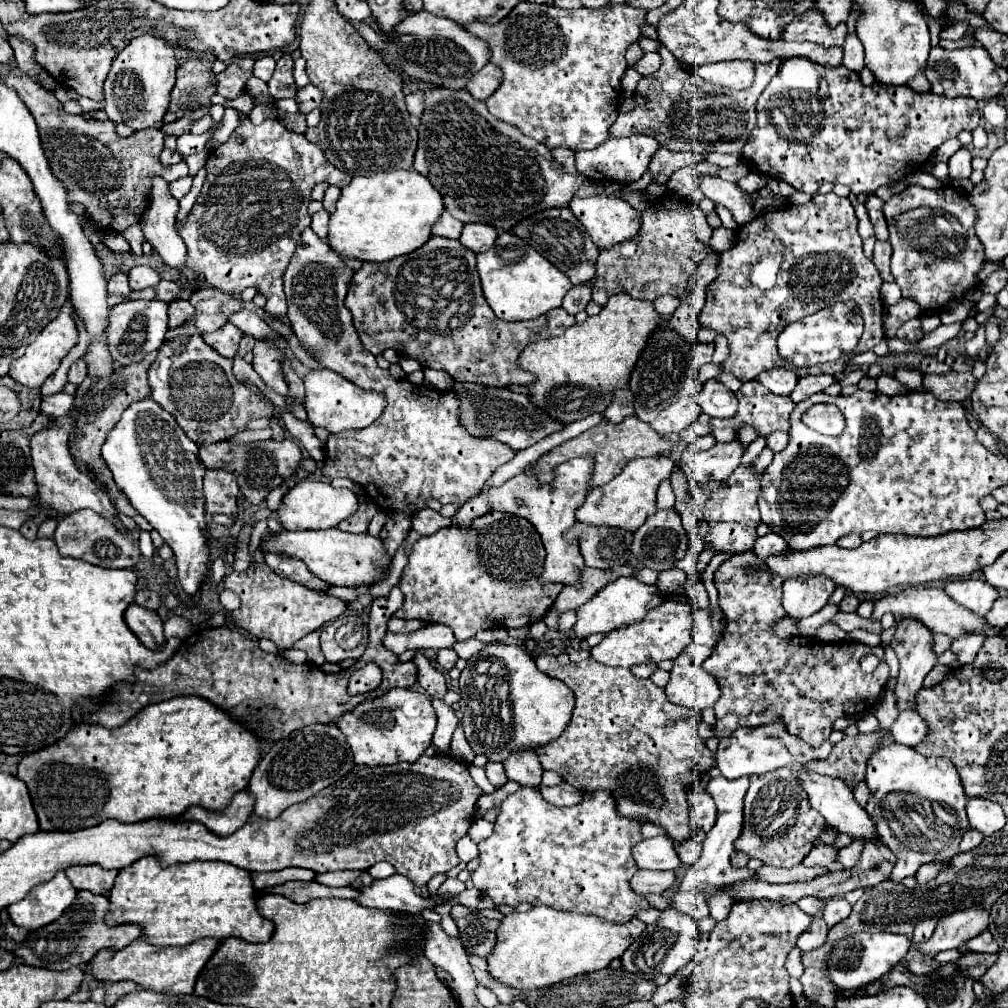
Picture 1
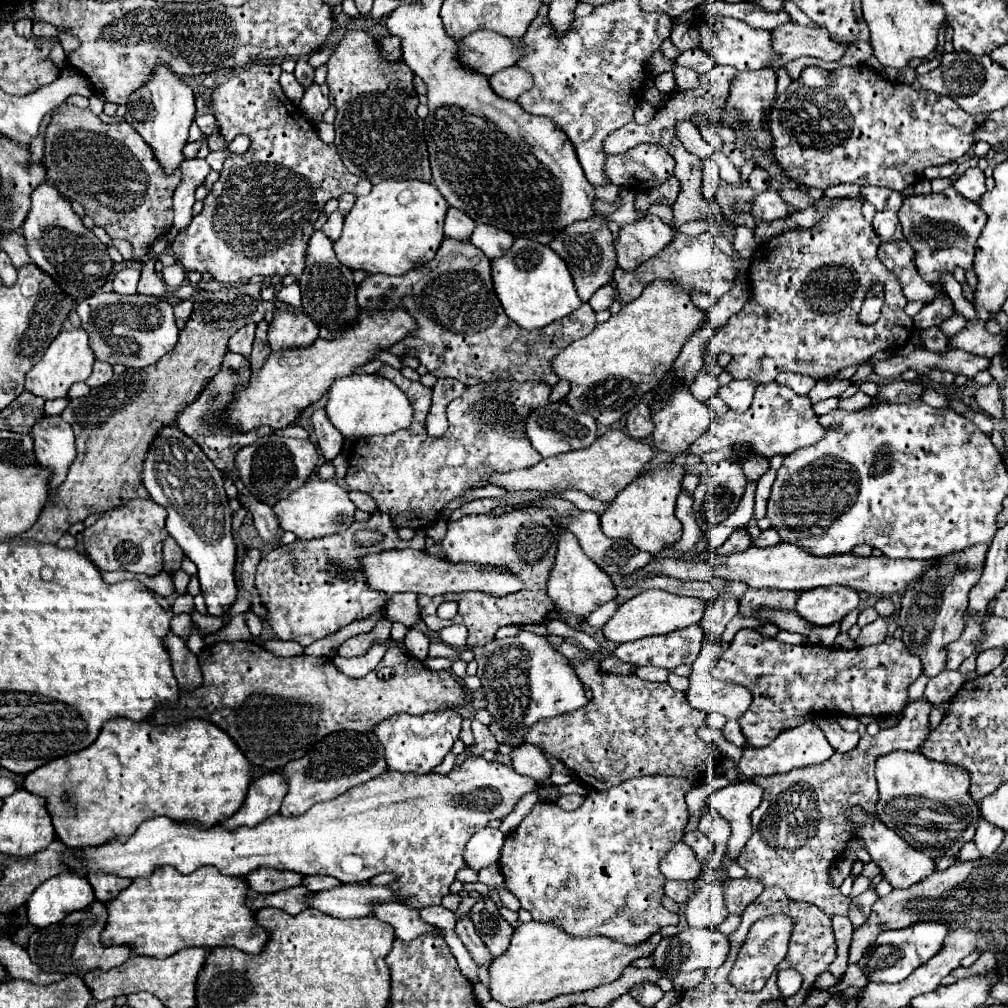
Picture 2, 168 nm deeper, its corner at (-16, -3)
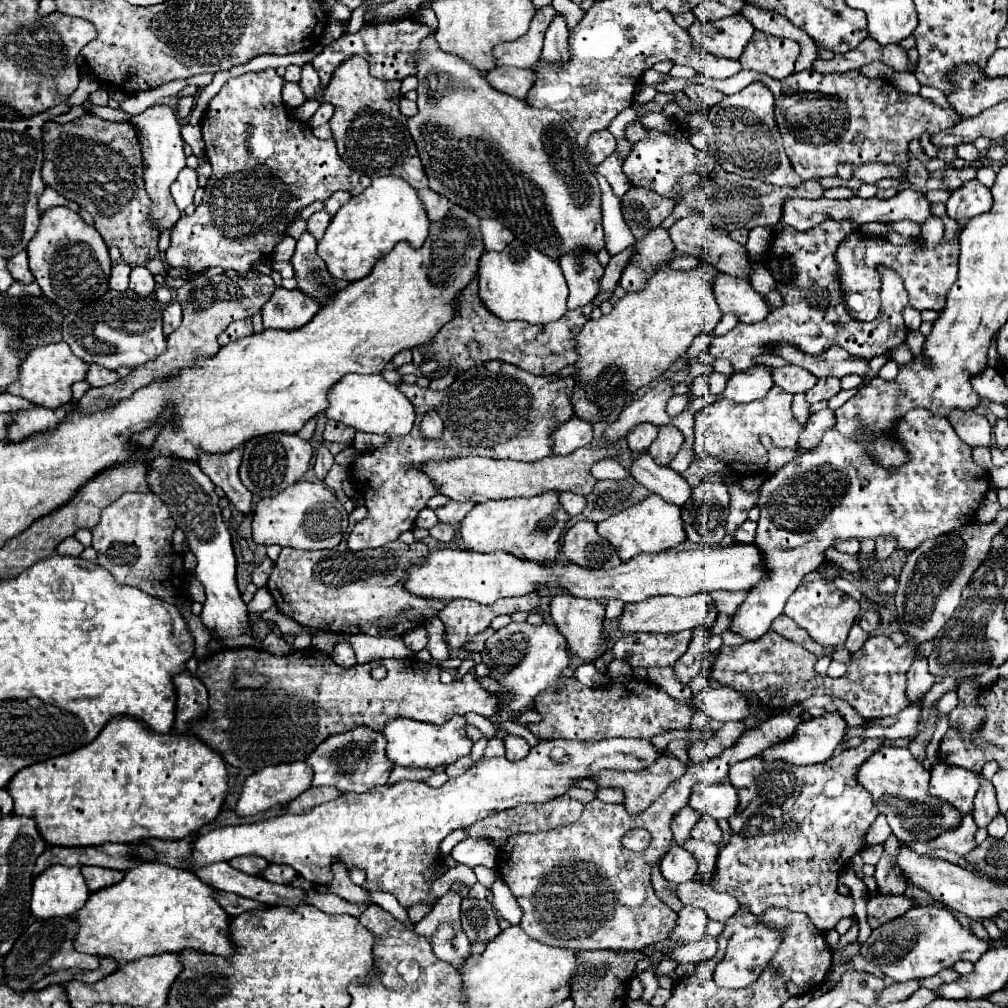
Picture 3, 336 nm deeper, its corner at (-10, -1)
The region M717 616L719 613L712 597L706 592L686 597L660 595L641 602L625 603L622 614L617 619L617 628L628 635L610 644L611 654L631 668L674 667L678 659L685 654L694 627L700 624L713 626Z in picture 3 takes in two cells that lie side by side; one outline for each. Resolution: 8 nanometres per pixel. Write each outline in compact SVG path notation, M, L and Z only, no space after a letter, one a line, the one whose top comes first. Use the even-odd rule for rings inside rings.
M702 592L691 596L679 597L671 595L660 595L646 598L641 602L625 603L622 614L617 619L617 628L626 634L632 633L675 633L683 630L694 630L700 624L713 626L718 611L710 593Z
M693 631L665 633L632 633L612 642L611 654L631 668L674 667L683 656L693 636Z

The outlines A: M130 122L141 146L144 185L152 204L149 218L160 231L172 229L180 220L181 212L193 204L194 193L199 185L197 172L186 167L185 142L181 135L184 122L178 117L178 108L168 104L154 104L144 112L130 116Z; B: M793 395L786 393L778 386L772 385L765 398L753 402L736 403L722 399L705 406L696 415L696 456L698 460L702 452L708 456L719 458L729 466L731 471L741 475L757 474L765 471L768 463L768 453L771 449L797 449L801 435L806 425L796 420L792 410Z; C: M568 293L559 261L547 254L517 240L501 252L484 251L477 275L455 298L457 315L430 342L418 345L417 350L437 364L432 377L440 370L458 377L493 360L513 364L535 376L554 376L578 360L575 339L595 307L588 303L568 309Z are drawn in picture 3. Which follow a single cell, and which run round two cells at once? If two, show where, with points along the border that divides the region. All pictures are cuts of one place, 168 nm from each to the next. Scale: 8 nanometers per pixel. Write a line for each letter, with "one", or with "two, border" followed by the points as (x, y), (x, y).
A: two, border (185, 167), (177, 174), (169, 187), (170, 196), (180, 212)
B: one
C: two, border (476, 275), (479, 298), (501, 319), (541, 324), (557, 319), (568, 310)

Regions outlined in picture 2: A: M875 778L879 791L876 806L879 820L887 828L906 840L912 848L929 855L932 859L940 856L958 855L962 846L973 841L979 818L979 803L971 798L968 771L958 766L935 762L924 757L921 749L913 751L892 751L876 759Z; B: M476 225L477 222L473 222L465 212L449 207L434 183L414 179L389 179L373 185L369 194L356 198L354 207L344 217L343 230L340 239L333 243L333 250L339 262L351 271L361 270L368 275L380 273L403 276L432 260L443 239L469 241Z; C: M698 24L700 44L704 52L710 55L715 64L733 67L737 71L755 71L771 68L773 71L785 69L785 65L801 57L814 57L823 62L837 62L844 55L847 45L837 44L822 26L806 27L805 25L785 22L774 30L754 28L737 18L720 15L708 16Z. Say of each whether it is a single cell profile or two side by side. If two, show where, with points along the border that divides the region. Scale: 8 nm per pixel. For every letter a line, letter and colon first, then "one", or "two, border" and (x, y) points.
A: one
B: two, border (448, 206), (442, 226), (445, 237)
C: two, border (771, 31), (771, 47), (779, 57), (777, 61), (772, 62), (768, 66)

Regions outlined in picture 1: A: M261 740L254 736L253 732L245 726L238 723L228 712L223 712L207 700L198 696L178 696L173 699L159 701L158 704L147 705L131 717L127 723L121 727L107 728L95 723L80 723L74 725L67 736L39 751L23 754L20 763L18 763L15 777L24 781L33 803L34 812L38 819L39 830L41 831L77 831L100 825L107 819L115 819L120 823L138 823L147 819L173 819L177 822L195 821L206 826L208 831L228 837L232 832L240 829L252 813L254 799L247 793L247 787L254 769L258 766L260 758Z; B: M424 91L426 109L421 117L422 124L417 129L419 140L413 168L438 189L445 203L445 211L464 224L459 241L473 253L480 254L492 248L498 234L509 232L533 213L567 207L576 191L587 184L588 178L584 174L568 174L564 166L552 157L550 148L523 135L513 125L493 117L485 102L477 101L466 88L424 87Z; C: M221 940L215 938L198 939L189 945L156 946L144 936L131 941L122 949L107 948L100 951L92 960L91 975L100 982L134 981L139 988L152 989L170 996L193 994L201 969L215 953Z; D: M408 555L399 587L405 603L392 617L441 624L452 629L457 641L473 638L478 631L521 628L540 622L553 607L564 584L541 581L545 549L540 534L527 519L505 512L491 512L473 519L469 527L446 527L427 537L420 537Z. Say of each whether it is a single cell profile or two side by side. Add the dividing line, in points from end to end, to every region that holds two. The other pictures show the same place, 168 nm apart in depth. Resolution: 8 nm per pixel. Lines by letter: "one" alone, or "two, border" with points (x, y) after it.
A: two, border (246, 790), (239, 790), (223, 809), (211, 811), (199, 805), (191, 805), (175, 819)
B: two, border (464, 224), (467, 222), (484, 222), (490, 224), (498, 233)
C: one
D: one

